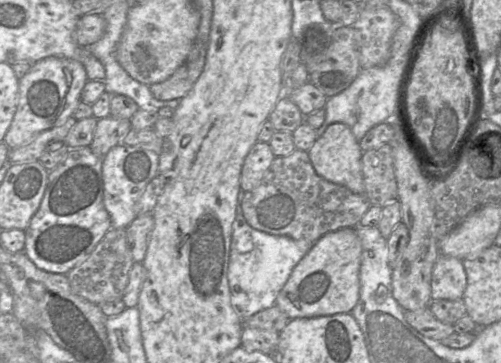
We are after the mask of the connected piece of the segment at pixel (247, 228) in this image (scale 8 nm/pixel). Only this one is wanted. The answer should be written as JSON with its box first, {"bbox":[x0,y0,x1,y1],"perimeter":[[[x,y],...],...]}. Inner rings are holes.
{"bbox":[228,200,313,320],"perimeter":[[[237,200],[236,216],[233,222],[231,238],[231,250],[228,266],[228,283],[231,293],[231,305],[239,318],[246,320],[257,312],[274,306],[276,304],[276,298],[279,292],[289,279],[293,269],[307,254],[313,244],[313,242],[304,239],[295,240],[287,236],[273,235],[254,229],[247,223],[243,215],[243,209],[240,206],[240,202]],[[243,234],[249,235],[253,242],[253,249],[247,253],[240,253],[237,250],[237,241]]]}

